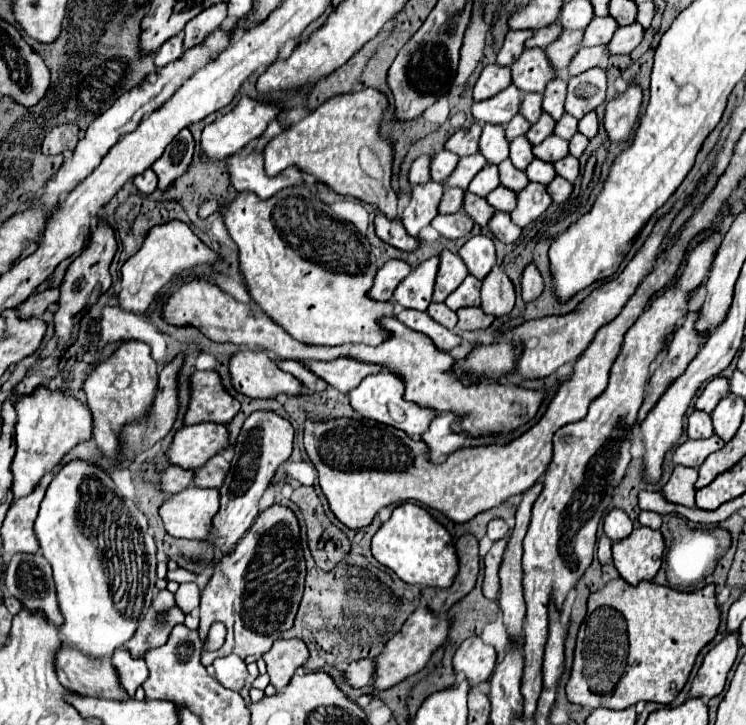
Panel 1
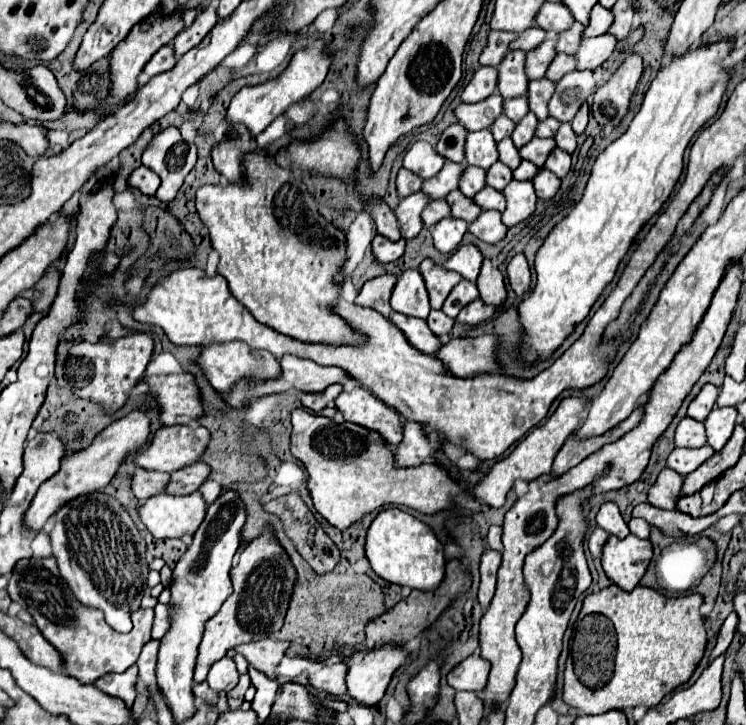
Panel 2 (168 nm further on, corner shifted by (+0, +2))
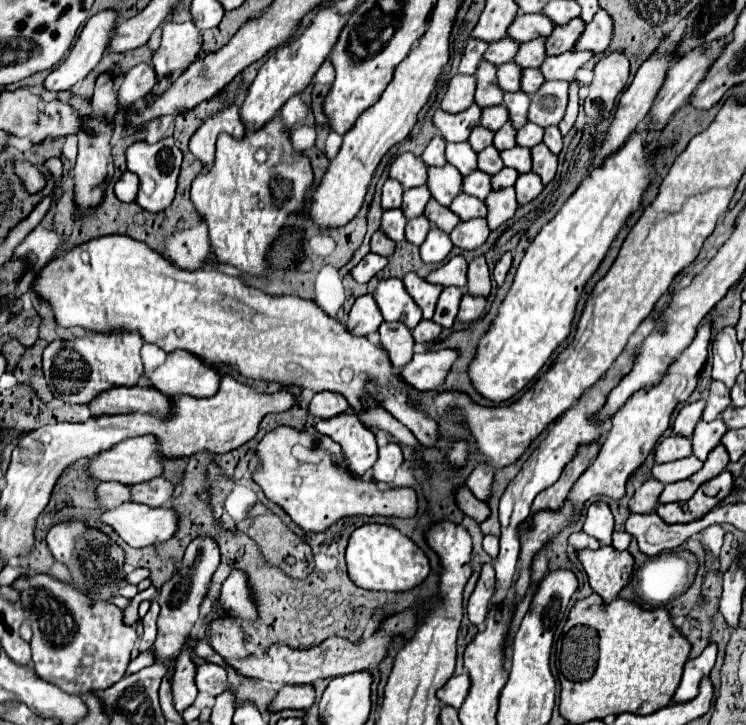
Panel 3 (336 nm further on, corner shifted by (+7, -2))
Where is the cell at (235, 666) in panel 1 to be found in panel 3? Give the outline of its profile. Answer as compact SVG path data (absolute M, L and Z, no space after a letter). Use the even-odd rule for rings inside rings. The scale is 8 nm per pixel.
M202 662L196 666L196 688L200 692L218 696L218 694L222 694L226 680L228 680L228 674L226 674L224 666L208 664L208 662Z

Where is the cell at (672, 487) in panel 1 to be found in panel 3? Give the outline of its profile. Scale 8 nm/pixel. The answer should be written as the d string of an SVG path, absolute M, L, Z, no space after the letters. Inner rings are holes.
M656 478L646 480L646 482L634 492L632 500L628 502L630 512L634 512L634 514L654 512L654 510L656 510L656 502L658 502L658 496L662 494L662 490L664 490L664 484L660 484Z

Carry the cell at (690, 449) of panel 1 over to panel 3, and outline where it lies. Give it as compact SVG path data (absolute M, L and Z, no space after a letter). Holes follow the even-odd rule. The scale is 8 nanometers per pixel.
M688 456L688 458L680 458L674 462L666 462L666 464L656 464L652 468L652 476L656 480L660 480L662 484L672 484L672 482L680 482L690 478L694 472L698 472L702 468L702 462L696 456Z

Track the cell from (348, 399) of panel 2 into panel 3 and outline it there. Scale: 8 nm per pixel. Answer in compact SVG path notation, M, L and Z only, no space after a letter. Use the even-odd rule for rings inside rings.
M340 414L330 420L318 420L314 428L340 444L342 458L336 458L336 464L342 464L352 476L362 478L366 470L374 466L378 456L374 434L364 428L356 416Z

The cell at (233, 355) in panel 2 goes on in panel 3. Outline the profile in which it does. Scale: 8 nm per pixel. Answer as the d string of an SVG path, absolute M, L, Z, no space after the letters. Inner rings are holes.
M176 350L166 356L166 362L154 370L146 370L144 378L152 388L166 396L188 394L208 398L220 384L220 374L186 350Z

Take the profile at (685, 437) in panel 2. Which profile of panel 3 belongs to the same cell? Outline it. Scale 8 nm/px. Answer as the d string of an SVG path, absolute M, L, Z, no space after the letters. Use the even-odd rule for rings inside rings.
M668 436L664 438L656 450L654 450L654 462L664 464L664 462L674 462L680 458L686 458L692 454L692 444L684 436Z

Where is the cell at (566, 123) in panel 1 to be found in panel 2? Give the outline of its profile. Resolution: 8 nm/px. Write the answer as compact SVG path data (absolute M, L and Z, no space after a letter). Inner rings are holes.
M549 118L549 120L543 120L543 122L539 122L539 126L537 126L537 136L539 138L553 138L555 136L555 132L559 130L559 120L555 120L555 118Z

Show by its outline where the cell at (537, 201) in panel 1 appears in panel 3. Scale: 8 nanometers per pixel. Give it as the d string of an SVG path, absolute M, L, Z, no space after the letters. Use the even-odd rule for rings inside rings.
M504 188L504 190L496 190L496 192L490 192L484 200L486 208L488 208L488 216L486 216L486 222L488 222L488 228L490 230L496 230L500 224L504 224L506 220L510 220L518 208L516 204L516 194L514 194L514 188Z

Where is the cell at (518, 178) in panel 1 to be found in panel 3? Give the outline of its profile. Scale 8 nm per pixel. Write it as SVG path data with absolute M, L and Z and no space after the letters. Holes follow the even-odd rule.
M476 170L476 172L462 178L462 192L464 194L470 194L478 200L484 200L490 194L490 190L492 190L490 188L490 176L480 172L480 170Z

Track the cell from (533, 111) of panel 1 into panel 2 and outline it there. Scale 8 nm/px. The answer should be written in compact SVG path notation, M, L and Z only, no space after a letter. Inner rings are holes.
M527 96L505 100L505 116L509 116L513 122L523 120L523 116L529 112L527 108Z

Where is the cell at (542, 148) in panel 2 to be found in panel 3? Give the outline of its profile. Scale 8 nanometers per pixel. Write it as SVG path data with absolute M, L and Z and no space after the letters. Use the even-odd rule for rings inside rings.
M514 146L512 150L500 152L500 158L508 168L516 168L520 174L532 170L532 158L530 158L530 150L528 148Z

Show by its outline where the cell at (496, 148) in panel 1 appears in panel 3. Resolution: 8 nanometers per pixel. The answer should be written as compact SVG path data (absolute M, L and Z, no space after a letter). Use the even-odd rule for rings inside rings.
M468 142L446 144L446 162L458 168L462 176L468 176L476 170L476 152L470 148Z

